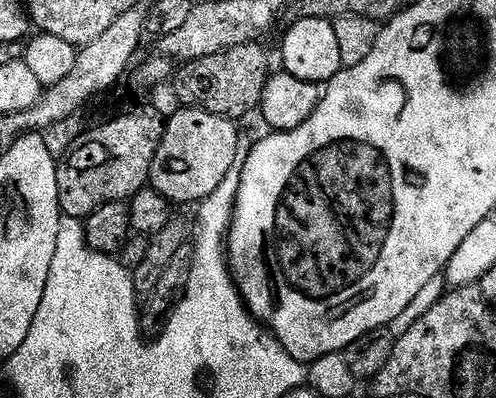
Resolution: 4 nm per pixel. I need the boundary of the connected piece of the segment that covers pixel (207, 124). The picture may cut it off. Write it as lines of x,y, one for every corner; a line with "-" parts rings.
179,107
165,121
162,142
151,164
149,185
173,205
195,205
207,200
239,161
240,140
233,124
229,117
200,108

